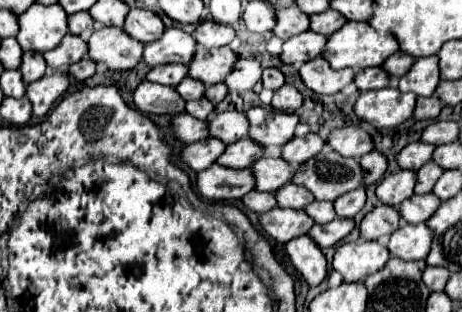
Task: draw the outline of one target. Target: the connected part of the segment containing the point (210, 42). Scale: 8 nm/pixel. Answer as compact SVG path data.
M203 22L197 26L197 44L205 48L215 48L215 46L227 46L235 38L235 30L225 24L217 22Z

